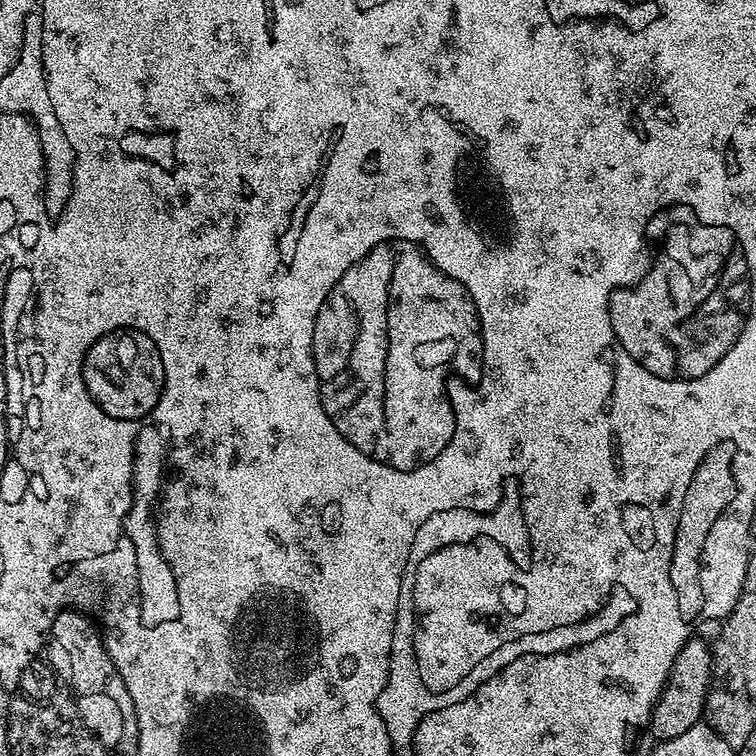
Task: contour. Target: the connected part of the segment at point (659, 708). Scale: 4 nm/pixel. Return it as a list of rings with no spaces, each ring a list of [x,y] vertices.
[[[693,638],[687,640],[674,658],[668,680],[664,683],[656,705],[652,707],[650,733],[653,741],[673,740],[678,734],[686,734],[690,726],[701,723],[704,714],[704,703],[708,701],[708,690],[712,686],[712,648],[704,640]]]

